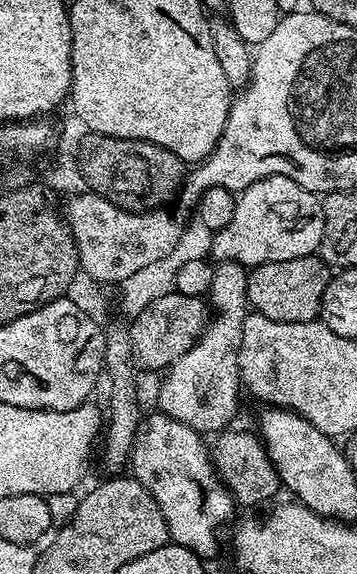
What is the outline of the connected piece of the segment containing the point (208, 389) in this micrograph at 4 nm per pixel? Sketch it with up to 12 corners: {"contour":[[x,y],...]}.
{"contour":[[220,261],[213,320],[167,366],[158,412],[201,435],[239,409],[249,269]]}

